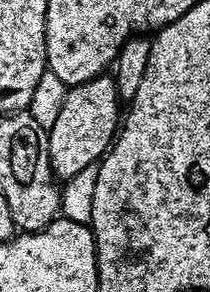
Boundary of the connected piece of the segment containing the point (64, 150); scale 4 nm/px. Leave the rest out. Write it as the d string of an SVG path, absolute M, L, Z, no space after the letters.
M110 75L68 87L65 102L61 102L61 114L57 114L57 122L53 122L47 134L51 171L65 182L73 178L73 174L81 174L85 166L98 164L107 155L120 127L121 101Z

